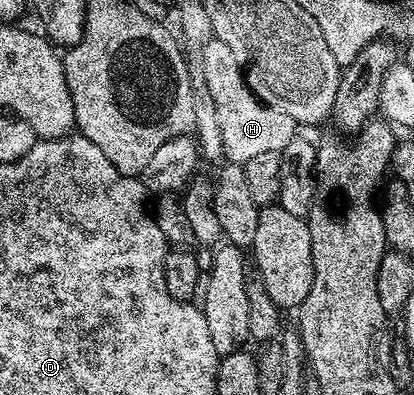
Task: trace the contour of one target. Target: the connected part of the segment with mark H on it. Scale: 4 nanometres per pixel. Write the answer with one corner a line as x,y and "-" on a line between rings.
211,38
202,45
203,80
207,83
206,95
216,108
216,120
220,126
221,138
226,155
234,163
243,166
257,154
269,151
282,152
285,145
297,135
297,124
288,112
259,100
249,89
244,69
233,56
225,42

